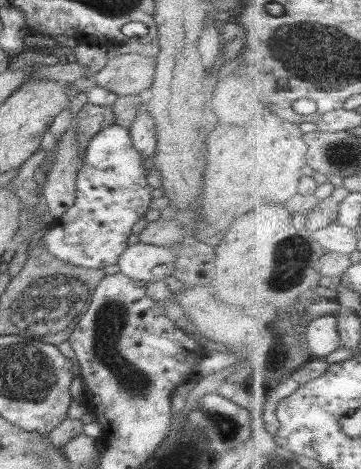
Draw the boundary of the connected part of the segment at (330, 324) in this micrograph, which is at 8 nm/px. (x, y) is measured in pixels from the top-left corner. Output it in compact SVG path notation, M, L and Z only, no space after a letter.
M325 315L309 322L306 340L312 358L325 358L343 346L338 320L334 315Z

